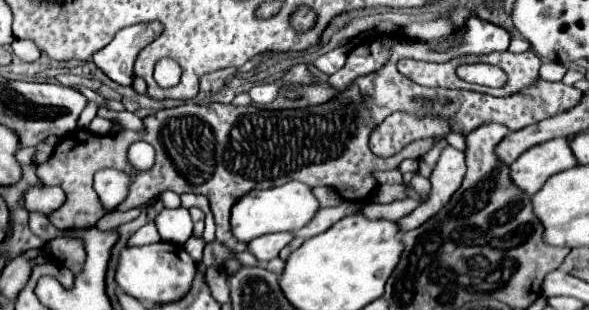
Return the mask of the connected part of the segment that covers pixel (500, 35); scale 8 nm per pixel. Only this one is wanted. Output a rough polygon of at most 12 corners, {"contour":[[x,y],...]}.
{"contour":[[470,18],[462,44],[443,52],[443,63],[465,54],[504,52],[510,34]]}

